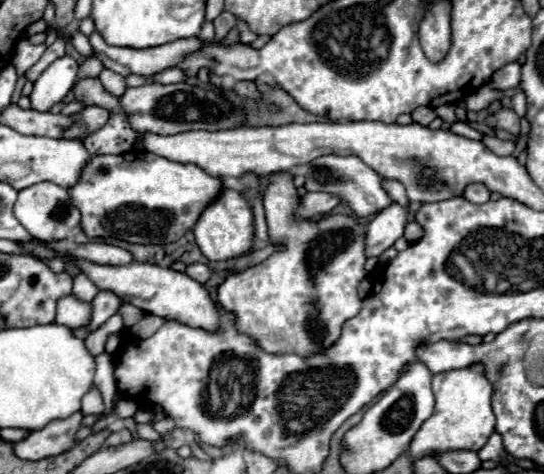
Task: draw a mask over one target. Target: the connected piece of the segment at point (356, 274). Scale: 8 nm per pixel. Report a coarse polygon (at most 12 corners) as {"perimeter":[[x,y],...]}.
{"perimeter":[[289,172],[263,194],[283,246],[219,284],[269,354],[331,348],[357,316],[365,226],[297,220]]}

